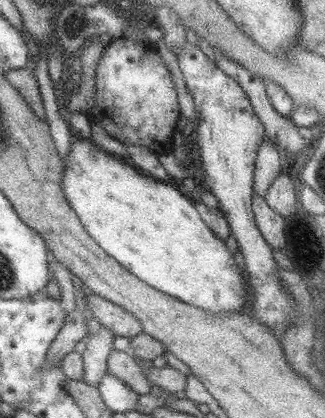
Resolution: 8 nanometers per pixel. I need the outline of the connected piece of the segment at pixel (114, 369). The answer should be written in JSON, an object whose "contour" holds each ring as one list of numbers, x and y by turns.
{"contour":[[112,350,108,355,106,372,128,385,136,394,148,395,152,385,146,379,138,361,125,352]]}

